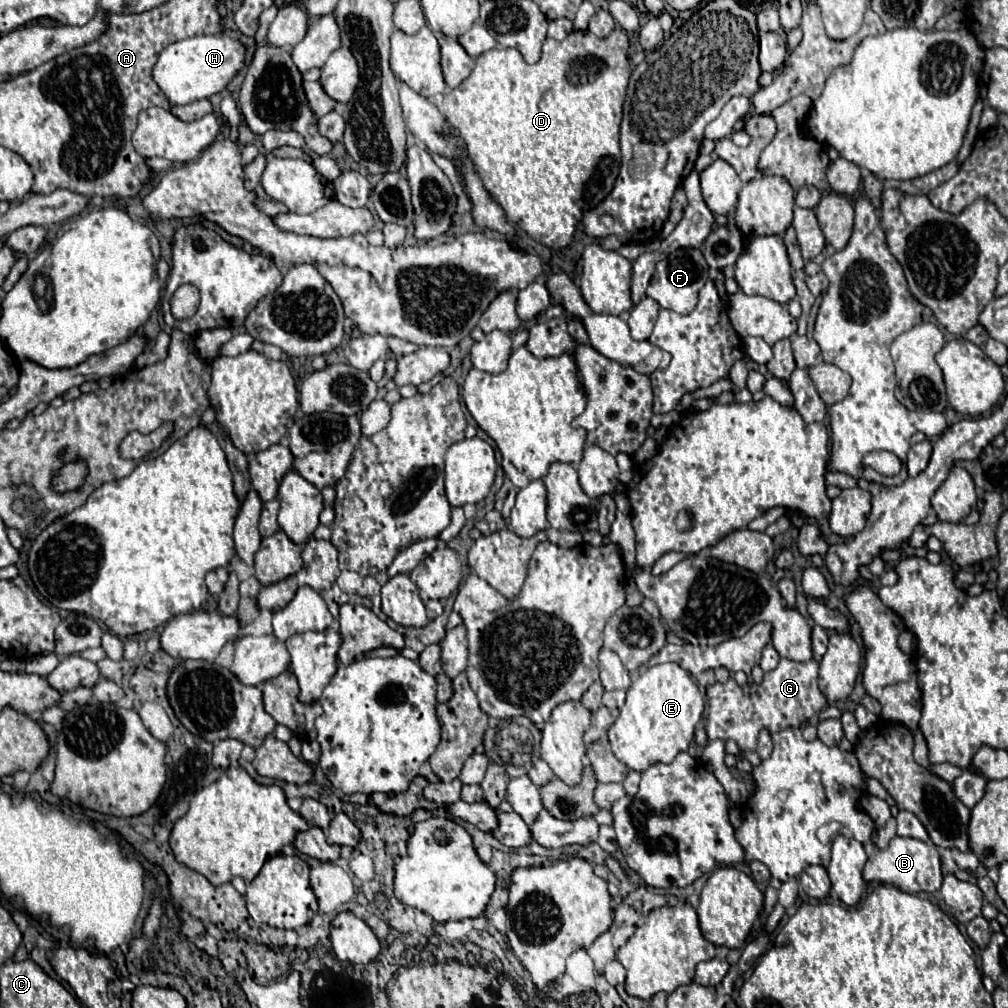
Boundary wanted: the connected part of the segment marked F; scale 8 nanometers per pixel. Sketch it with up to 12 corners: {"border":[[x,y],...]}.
{"border":[[699,248],[657,262],[647,296],[689,314],[709,278]]}

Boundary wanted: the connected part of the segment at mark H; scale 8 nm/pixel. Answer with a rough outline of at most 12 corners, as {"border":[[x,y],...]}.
{"border":[[225,34],[167,46],[153,78],[171,106],[225,90],[245,46]]}

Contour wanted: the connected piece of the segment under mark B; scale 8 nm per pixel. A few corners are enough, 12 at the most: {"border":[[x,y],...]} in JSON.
{"border":[[895,836],[863,868],[867,882],[937,892],[935,846]]}

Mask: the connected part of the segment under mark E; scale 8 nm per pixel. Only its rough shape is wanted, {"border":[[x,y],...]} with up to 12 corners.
{"border":[[679,664],[637,676],[609,728],[631,770],[669,764],[705,700]]}

